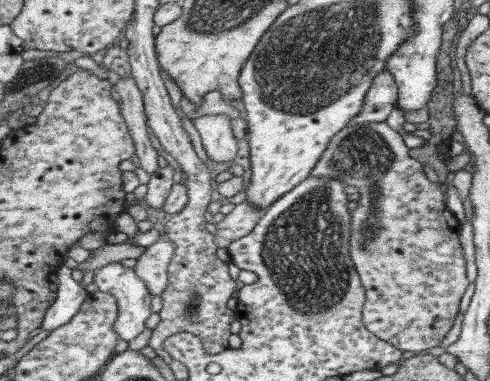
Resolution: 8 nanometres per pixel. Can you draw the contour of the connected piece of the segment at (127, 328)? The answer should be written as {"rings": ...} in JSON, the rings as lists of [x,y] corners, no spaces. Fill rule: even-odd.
{"rings":[[[121,261],[111,262],[94,273],[93,283],[97,285],[98,290],[109,293],[117,301],[119,312],[117,312],[117,320],[113,322],[113,330],[119,333],[119,340],[126,340],[127,342],[133,340],[145,330],[147,318],[153,314],[151,311],[153,296],[149,293],[147,283],[136,274],[134,268],[123,266]]]}

